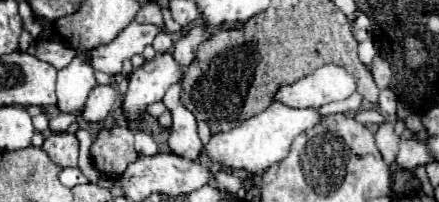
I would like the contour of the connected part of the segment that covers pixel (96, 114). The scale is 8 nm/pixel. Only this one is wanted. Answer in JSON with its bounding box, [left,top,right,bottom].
[82,85,116,123]

